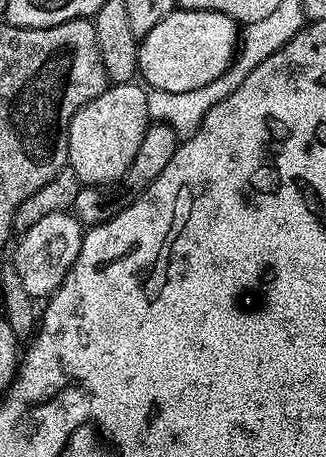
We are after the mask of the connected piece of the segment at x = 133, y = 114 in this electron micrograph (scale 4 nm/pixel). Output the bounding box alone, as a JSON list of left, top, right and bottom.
[67,82,149,185]

